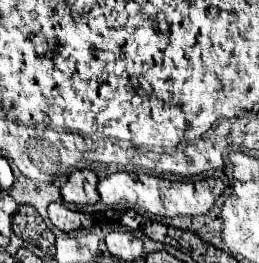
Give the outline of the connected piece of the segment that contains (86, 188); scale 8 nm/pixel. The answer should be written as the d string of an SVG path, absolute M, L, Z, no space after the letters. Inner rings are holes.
M84 169L84 171L76 171L68 177L68 181L60 187L60 193L62 193L62 199L66 203L76 203L76 205L92 205L96 203L100 197L98 197L98 191L96 191L96 185L98 185L98 177Z

